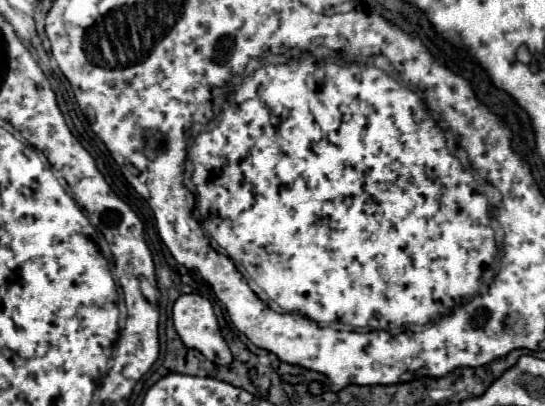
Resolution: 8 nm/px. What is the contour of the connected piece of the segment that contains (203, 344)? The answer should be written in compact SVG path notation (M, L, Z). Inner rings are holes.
M183 294L173 304L173 324L185 346L201 350L217 366L233 362L233 354L219 332L211 302L199 294Z

